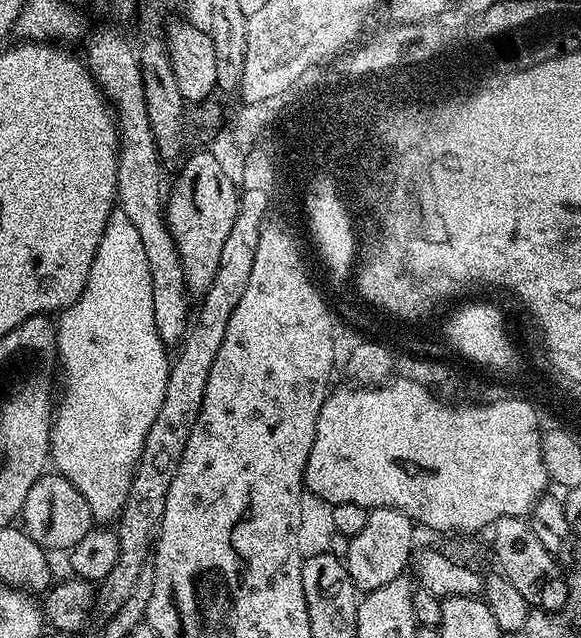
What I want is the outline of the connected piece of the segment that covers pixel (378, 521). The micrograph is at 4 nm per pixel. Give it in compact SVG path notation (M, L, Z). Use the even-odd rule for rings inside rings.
M378 508L368 511L366 528L362 528L358 536L348 540L350 552L343 558L350 572L350 580L356 585L357 591L367 592L382 588L390 584L390 580L401 577L407 571L404 570L407 566L409 569L414 558L412 541L416 538L415 529L417 527L412 519L397 510Z

